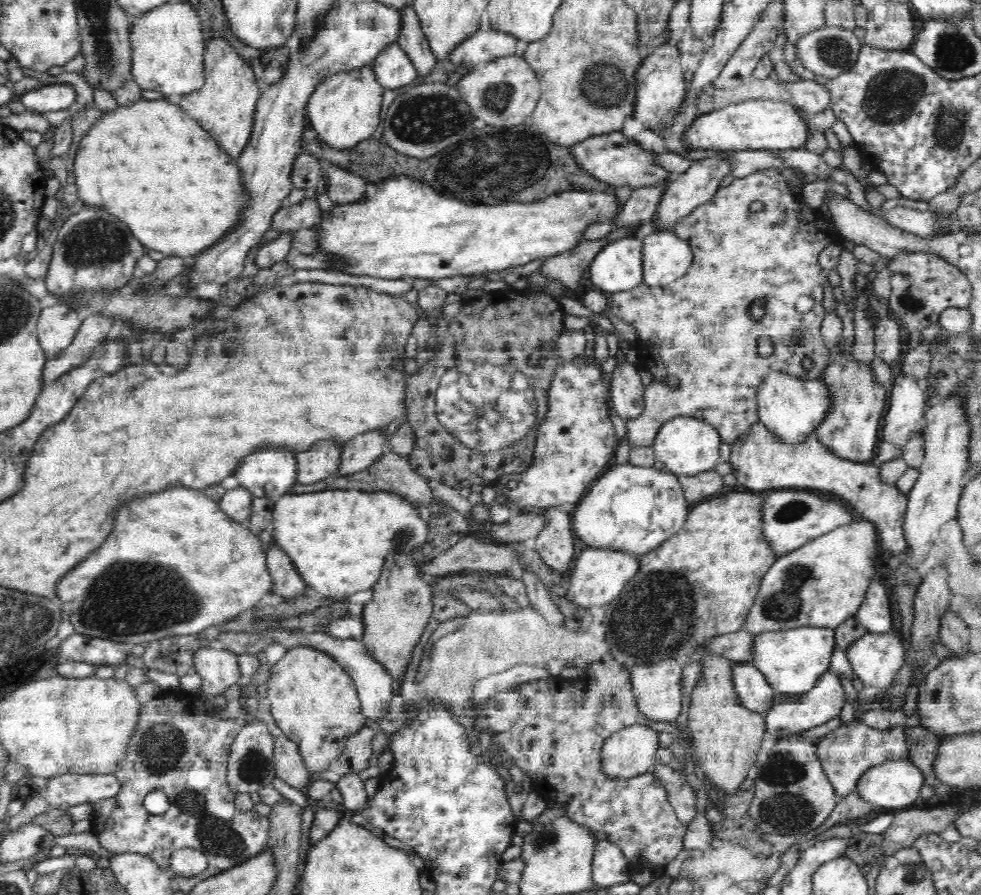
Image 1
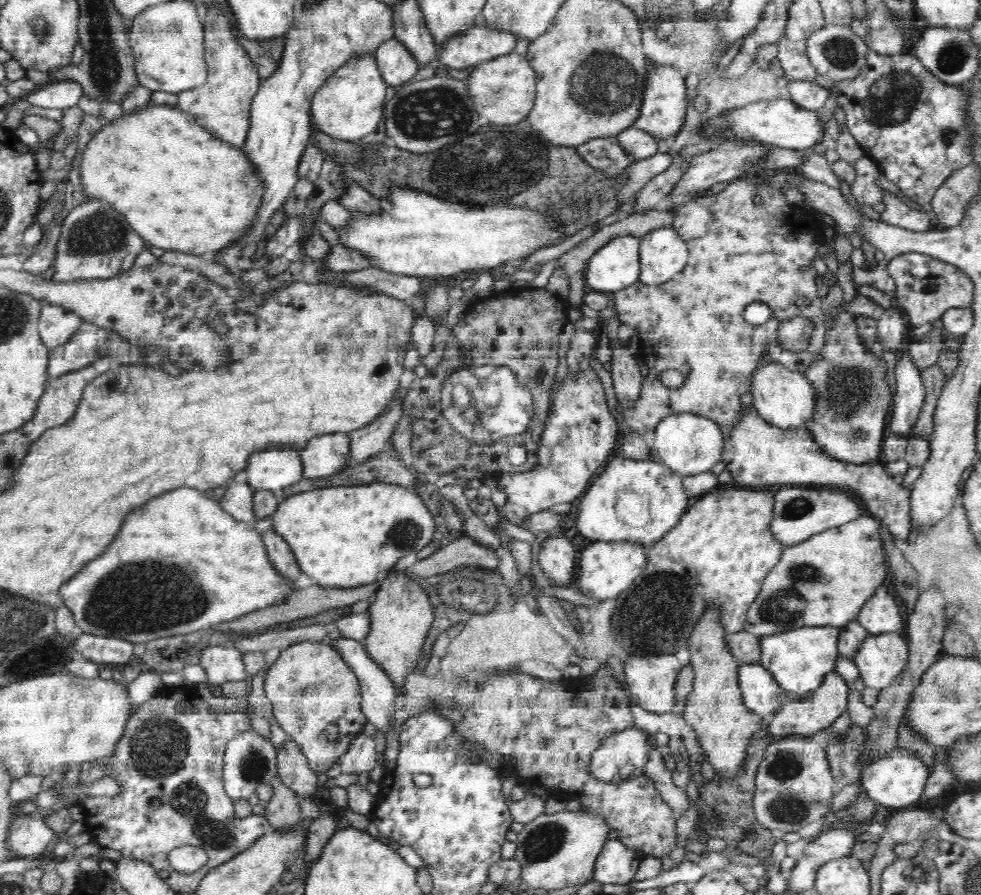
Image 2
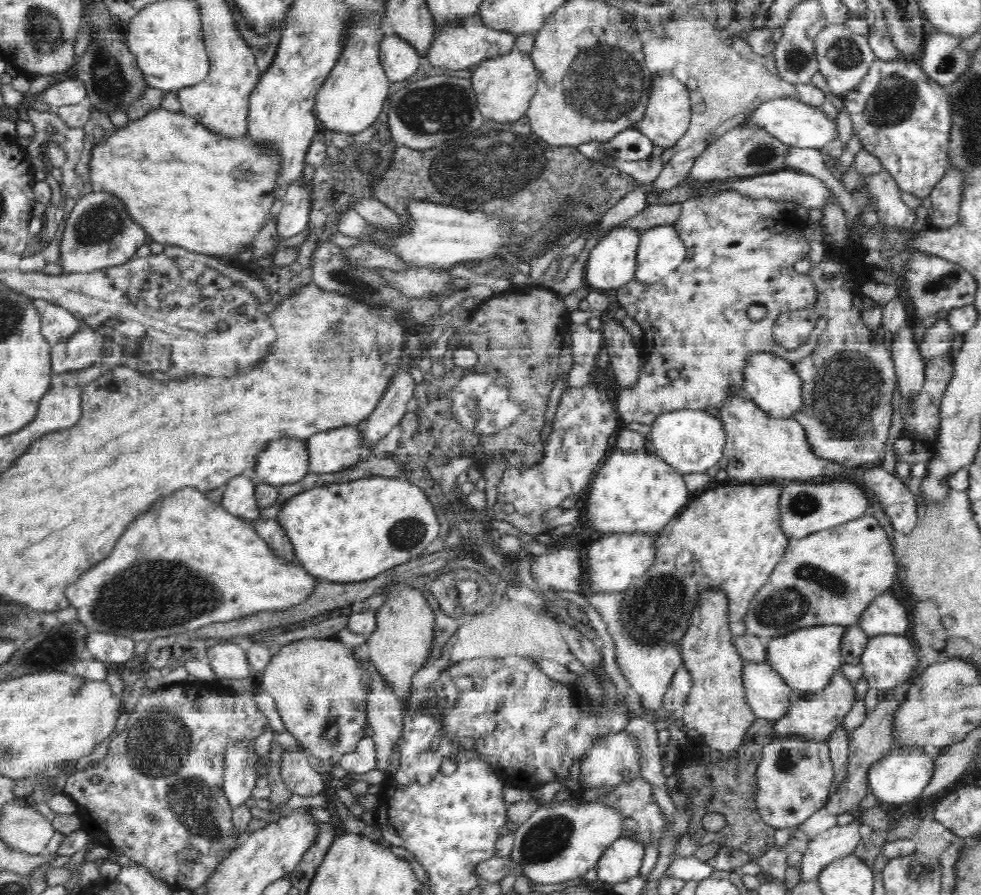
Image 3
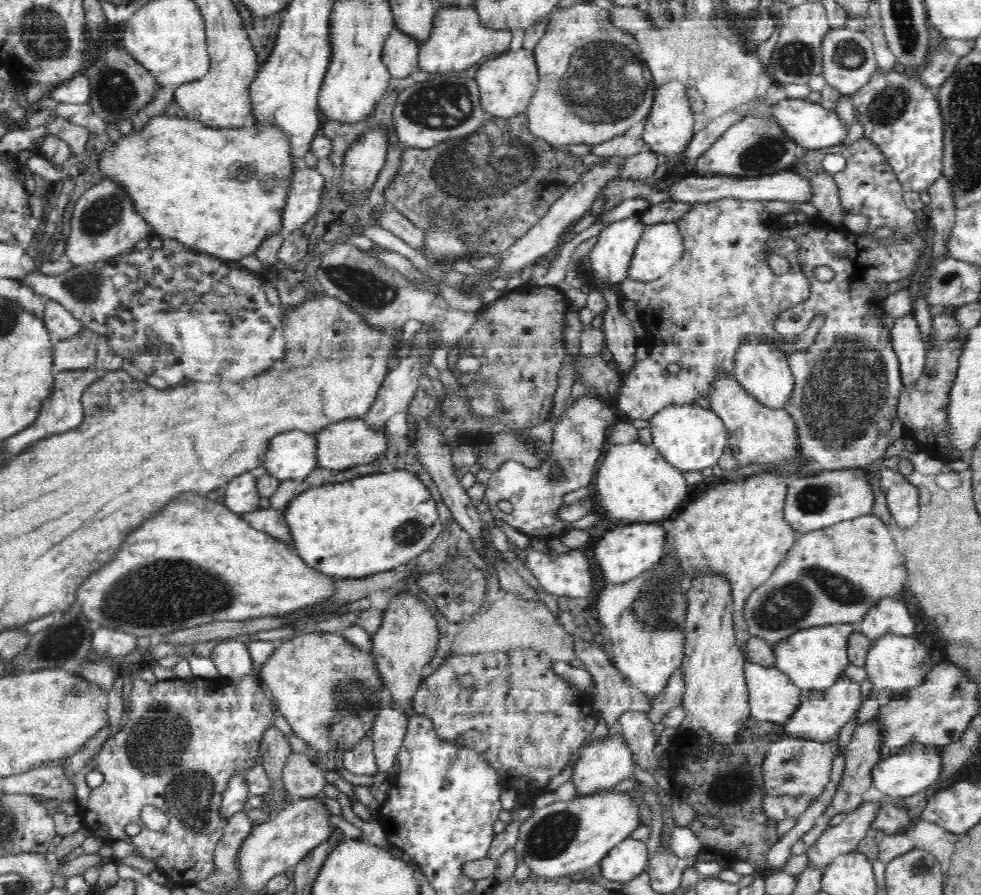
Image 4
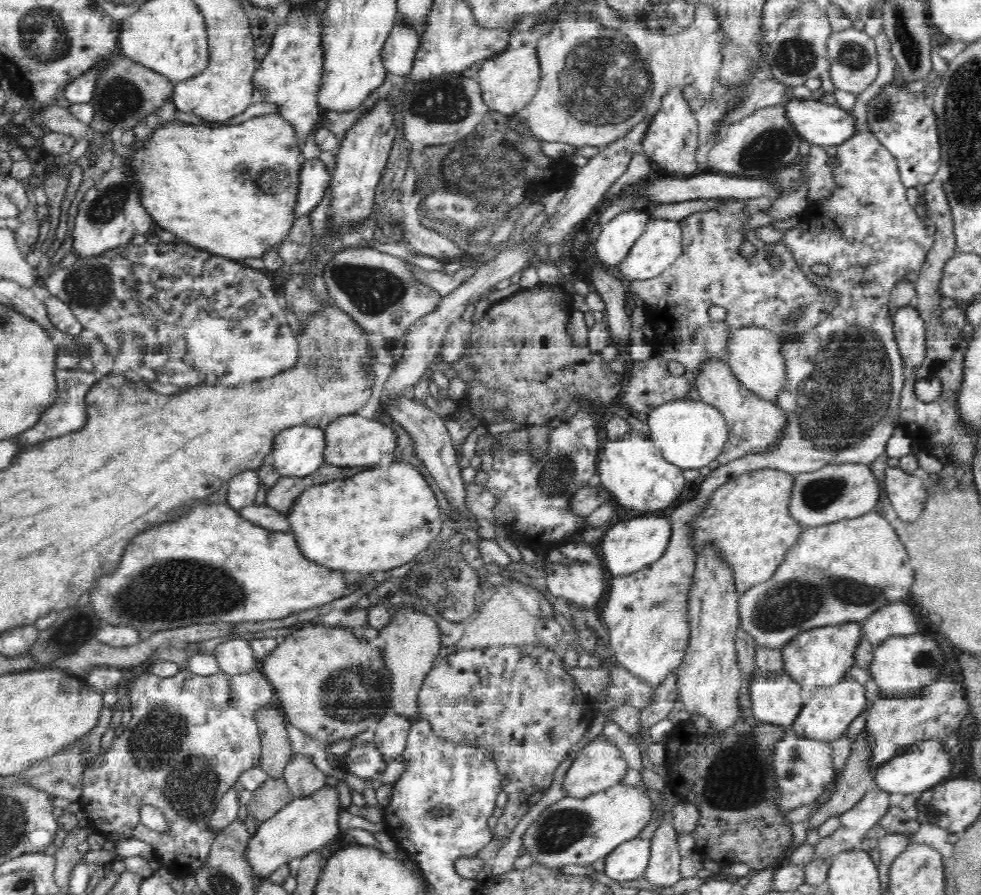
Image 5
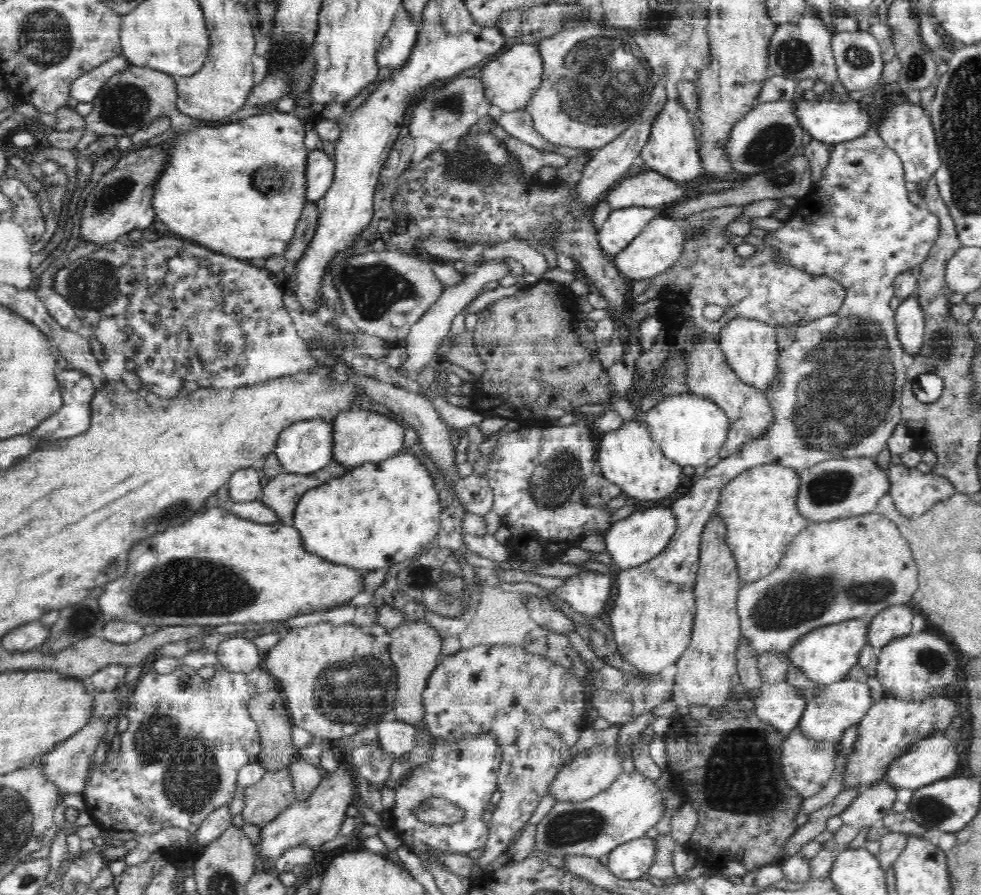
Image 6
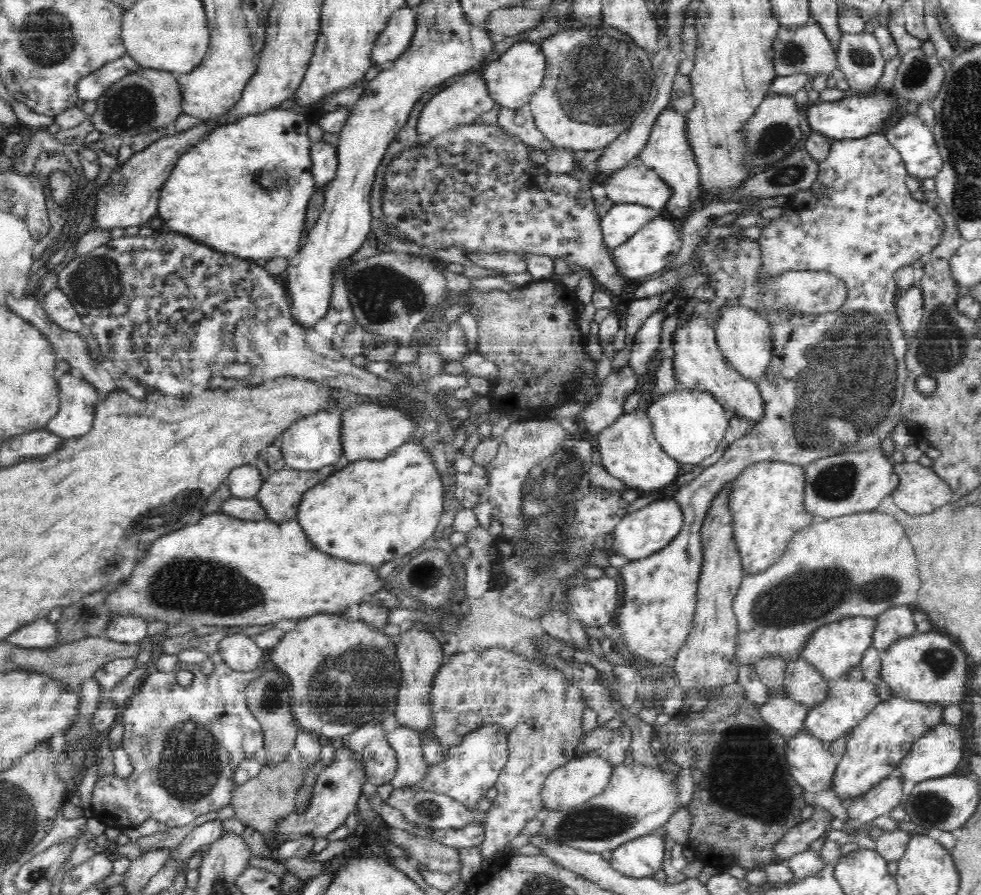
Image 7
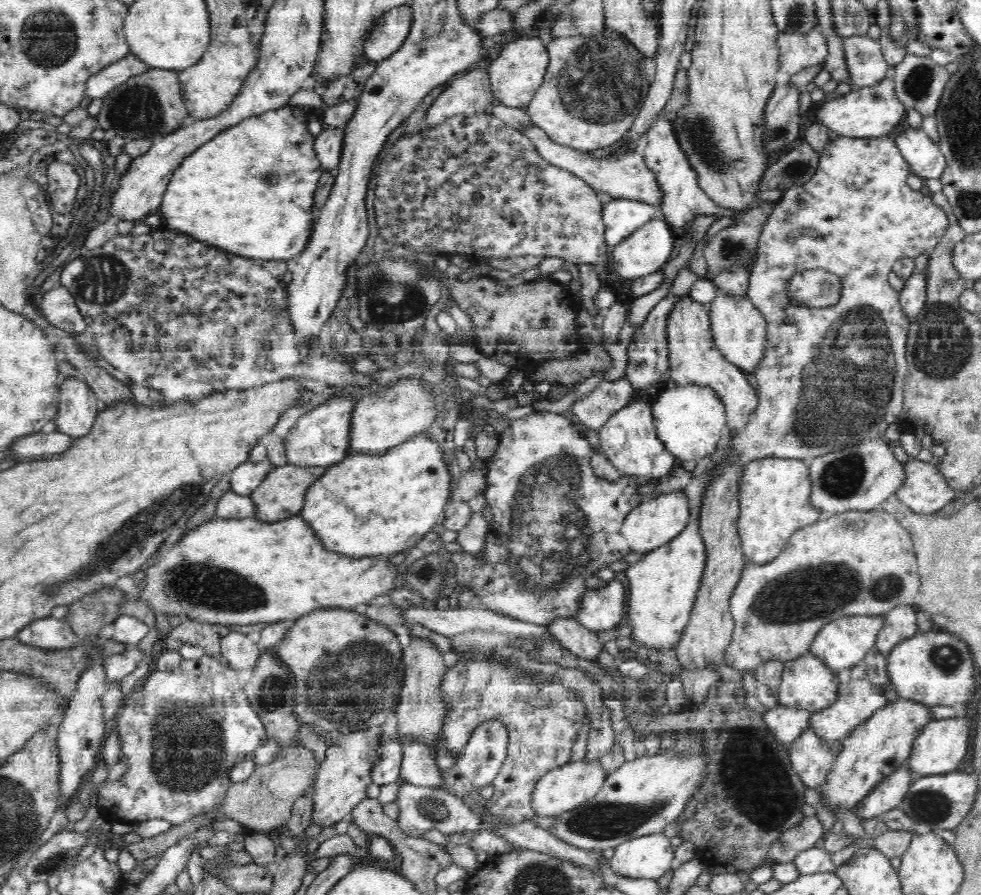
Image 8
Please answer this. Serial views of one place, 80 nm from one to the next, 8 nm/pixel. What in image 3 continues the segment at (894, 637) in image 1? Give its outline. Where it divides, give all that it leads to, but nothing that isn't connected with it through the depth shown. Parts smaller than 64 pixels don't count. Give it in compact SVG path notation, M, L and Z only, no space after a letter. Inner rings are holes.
M886 634L871 638L864 656L862 656L861 667L864 670L863 677L868 681L868 685L878 689L880 692L914 684L914 676L920 676L920 648L912 638L904 635Z

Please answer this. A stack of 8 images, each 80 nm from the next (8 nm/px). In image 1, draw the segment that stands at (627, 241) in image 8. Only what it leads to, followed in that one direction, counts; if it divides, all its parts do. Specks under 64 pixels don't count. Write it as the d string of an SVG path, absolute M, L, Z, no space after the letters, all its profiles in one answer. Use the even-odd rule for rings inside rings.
M662 229L643 240L643 283L666 286L689 272L693 253L689 242L670 229Z

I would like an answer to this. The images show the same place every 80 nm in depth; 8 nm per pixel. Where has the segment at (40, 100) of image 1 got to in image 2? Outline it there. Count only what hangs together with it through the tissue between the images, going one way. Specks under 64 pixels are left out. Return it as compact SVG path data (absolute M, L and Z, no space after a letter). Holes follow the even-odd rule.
M62 80L50 83L44 88L29 94L28 100L33 106L42 108L68 108L78 104L85 92L75 80Z

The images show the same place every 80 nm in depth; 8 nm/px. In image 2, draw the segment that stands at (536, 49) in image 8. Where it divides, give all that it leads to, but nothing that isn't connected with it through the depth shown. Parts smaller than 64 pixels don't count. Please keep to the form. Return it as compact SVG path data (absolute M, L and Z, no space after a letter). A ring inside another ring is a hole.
M512 51L475 65L468 77L468 88L475 109L489 123L512 125L527 119L536 96L538 79L539 75L532 68L527 55Z

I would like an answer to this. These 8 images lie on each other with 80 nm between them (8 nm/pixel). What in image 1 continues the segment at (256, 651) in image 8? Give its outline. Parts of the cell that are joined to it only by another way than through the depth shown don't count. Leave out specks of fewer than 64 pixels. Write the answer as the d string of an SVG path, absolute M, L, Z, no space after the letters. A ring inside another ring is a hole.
M204 647L196 652L193 661L194 672L202 679L201 690L210 698L243 680L235 653Z

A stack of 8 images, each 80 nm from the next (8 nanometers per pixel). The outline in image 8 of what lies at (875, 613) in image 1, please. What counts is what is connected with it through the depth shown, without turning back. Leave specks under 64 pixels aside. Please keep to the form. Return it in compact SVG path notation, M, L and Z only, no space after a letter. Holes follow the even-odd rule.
M904 605L888 613L888 624L880 632L874 651L889 655L904 640L916 636L919 633L917 612L914 606Z

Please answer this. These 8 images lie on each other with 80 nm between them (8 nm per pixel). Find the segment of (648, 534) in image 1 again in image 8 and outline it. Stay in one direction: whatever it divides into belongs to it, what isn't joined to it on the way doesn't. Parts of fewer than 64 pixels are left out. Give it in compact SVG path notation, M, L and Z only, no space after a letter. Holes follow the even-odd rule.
M646 400L629 402L616 412L612 412L604 426L599 428L601 450L609 456L612 464L619 468L620 472L651 476L652 480L660 480L679 463L678 458L667 449L665 442L660 440L653 411L652 404L648 404Z

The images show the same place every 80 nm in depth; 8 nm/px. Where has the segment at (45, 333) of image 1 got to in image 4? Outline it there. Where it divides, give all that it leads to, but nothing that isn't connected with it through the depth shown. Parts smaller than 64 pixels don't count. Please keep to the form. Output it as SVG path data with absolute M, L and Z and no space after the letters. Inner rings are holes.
M44 298L45 313L43 321L47 328L61 340L75 338L84 329L82 323L60 302Z

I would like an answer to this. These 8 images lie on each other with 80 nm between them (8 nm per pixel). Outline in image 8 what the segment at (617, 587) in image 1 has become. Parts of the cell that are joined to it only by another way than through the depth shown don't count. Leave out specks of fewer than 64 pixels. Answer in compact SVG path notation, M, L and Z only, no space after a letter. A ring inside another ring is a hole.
M684 488L670 489L667 494L646 496L633 508L623 524L623 535L631 541L632 552L649 552L678 536L690 522L690 498Z

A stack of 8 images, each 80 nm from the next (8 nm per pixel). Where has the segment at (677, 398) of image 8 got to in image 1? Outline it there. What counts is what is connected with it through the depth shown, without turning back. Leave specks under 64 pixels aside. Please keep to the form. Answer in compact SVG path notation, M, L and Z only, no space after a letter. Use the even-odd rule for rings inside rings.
M676 416L660 426L651 447L654 449L655 458L664 462L665 468L672 473L694 476L714 469L720 460L720 444L722 443L719 432L707 421L694 416Z

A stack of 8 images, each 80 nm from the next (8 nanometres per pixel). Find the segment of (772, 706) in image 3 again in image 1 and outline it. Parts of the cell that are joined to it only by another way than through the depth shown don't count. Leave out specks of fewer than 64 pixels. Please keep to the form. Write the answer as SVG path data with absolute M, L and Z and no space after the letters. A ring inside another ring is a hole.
M733 663L732 679L739 701L749 711L764 715L776 703L784 702L787 693L768 685L766 677L750 663Z

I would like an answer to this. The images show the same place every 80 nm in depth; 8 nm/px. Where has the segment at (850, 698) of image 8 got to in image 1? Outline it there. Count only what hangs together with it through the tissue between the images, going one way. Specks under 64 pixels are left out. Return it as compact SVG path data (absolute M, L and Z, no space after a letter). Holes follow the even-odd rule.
M828 671L819 680L815 688L800 694L798 700L785 700L776 703L765 713L765 727L770 734L780 739L789 736L797 736L800 732L820 726L840 714L842 707L847 703L846 690L843 689L842 681L838 674Z

